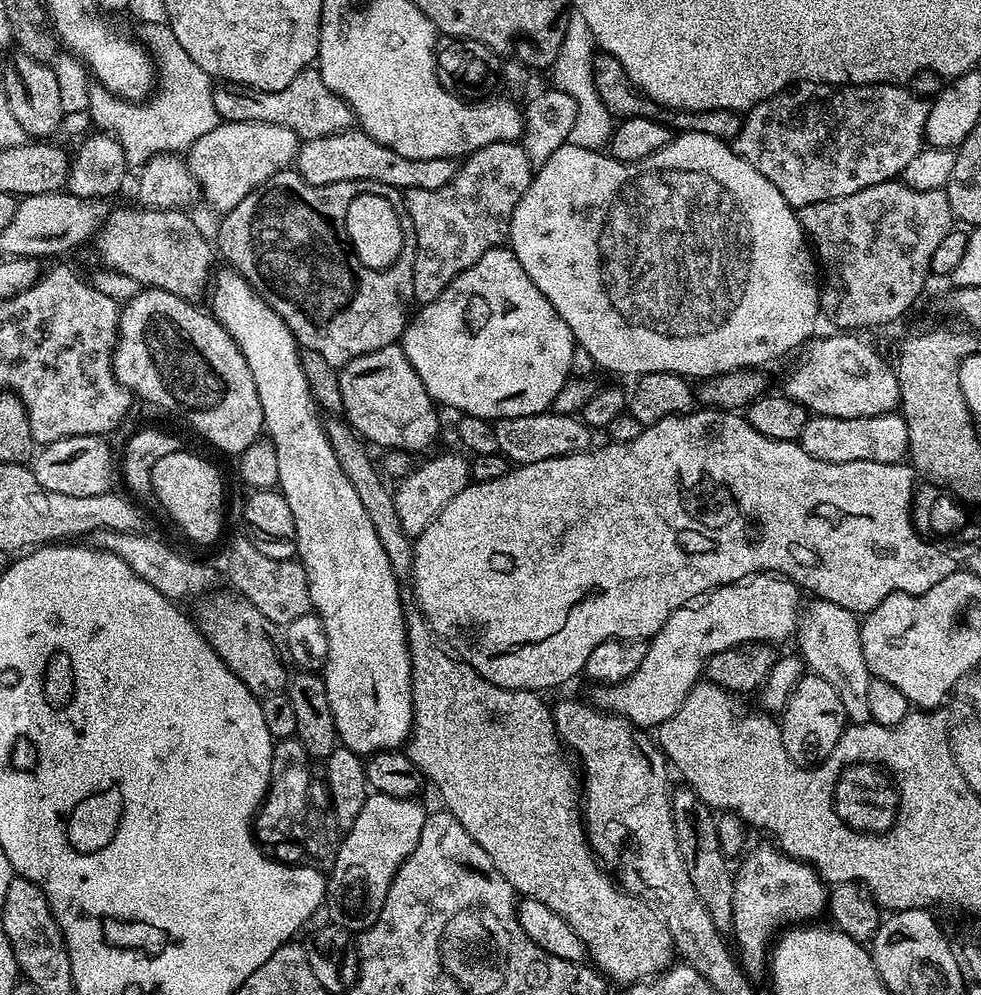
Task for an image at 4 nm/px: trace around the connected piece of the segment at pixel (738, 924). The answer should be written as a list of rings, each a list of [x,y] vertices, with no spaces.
[[[768,844],[754,849],[752,853],[749,851],[739,861],[740,869],[737,867],[734,872],[733,928],[730,936],[736,939],[734,948],[741,969],[752,978],[763,972],[765,975],[770,949],[781,929],[812,922],[815,916],[825,915],[830,897],[829,885],[812,865],[795,860],[781,852],[779,847]]]

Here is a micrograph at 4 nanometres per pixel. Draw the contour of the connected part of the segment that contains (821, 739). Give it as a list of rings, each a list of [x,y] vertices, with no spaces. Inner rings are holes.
[[[805,674],[794,686],[778,723],[786,754],[790,754],[792,761],[801,766],[815,766],[832,753],[838,738],[842,738],[846,727],[844,703],[826,678]]]

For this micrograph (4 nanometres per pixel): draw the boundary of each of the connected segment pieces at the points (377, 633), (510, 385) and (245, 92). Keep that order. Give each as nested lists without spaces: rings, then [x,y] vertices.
[[[224,266],[221,272],[219,269],[215,273],[214,283],[210,288],[210,296],[211,292],[211,315],[215,316],[216,321],[232,335],[233,342],[240,347],[241,354],[246,358],[246,362],[254,374],[254,386],[258,390],[262,410],[264,411],[266,436],[267,439],[272,441],[278,454],[278,474],[280,475],[278,488],[279,491],[284,493],[286,502],[290,502],[290,514],[294,514],[294,530],[296,531],[294,552],[306,570],[306,578],[310,586],[310,598],[312,599],[312,611],[319,616],[322,626],[326,626],[326,642],[330,642],[330,654],[326,658],[326,666],[322,675],[326,686],[326,694],[330,698],[330,710],[334,710],[334,722],[336,723],[336,735],[339,743],[351,750],[351,752],[356,752],[362,758],[367,758],[378,752],[399,749],[409,739],[412,731],[412,663],[408,653],[408,635],[404,629],[406,604],[400,601],[401,581],[396,577],[394,570],[390,566],[390,558],[386,558],[386,550],[382,550],[382,542],[378,542],[378,534],[374,534],[374,525],[370,523],[370,518],[366,518],[366,510],[362,507],[362,501],[358,499],[358,493],[354,491],[350,478],[346,478],[346,474],[342,474],[342,466],[338,466],[338,454],[334,454],[334,446],[328,440],[325,421],[323,419],[320,421],[322,412],[317,405],[312,385],[308,379],[308,373],[302,359],[302,349],[297,343],[296,335],[288,329],[286,322],[282,322],[280,315],[232,267]]]
[[[507,247],[492,248],[486,254],[482,254],[482,258],[477,264],[470,266],[470,270],[458,274],[458,278],[454,278],[454,282],[450,282],[450,286],[446,286],[446,290],[442,290],[442,294],[438,294],[438,298],[434,298],[434,302],[423,305],[419,311],[409,319],[408,325],[404,328],[402,347],[406,358],[410,358],[410,366],[414,366],[414,370],[418,370],[418,378],[422,378],[422,386],[426,386],[433,401],[440,406],[445,404],[448,408],[457,408],[465,417],[475,418],[480,422],[495,422],[511,416],[533,416],[539,412],[549,411],[556,403],[558,390],[562,390],[564,383],[572,376],[571,358],[574,357],[578,345],[572,338],[570,326],[566,326],[566,322],[562,322],[562,318],[554,310],[554,306],[550,306],[546,294],[542,294],[542,290],[538,290],[538,286],[534,286],[530,274],[526,274],[526,270],[522,270],[518,258]]]
[[[315,67],[303,68],[286,86],[286,90],[258,90],[245,88],[239,84],[220,82],[212,89],[214,108],[218,110],[221,121],[229,124],[238,122],[262,122],[274,126],[286,126],[286,130],[294,130],[301,141],[313,140],[329,136],[335,132],[346,132],[353,127],[352,107],[343,100],[326,82],[322,82],[319,71]]]

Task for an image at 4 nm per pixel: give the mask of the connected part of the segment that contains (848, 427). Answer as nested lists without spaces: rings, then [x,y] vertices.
[[[896,412],[870,418],[838,418],[813,415],[802,430],[798,443],[822,462],[886,462],[899,464],[908,456],[908,427],[903,415]]]

